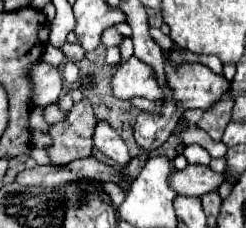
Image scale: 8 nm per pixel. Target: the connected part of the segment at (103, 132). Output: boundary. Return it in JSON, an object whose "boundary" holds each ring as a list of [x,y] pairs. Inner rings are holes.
{"boundary":[[[98,121],[98,123],[96,123],[92,141],[94,141],[94,147],[96,147],[96,149],[100,149],[104,155],[112,157],[116,163],[128,165],[130,155],[128,155],[126,143],[124,143],[122,137],[108,125],[108,121]]]}

